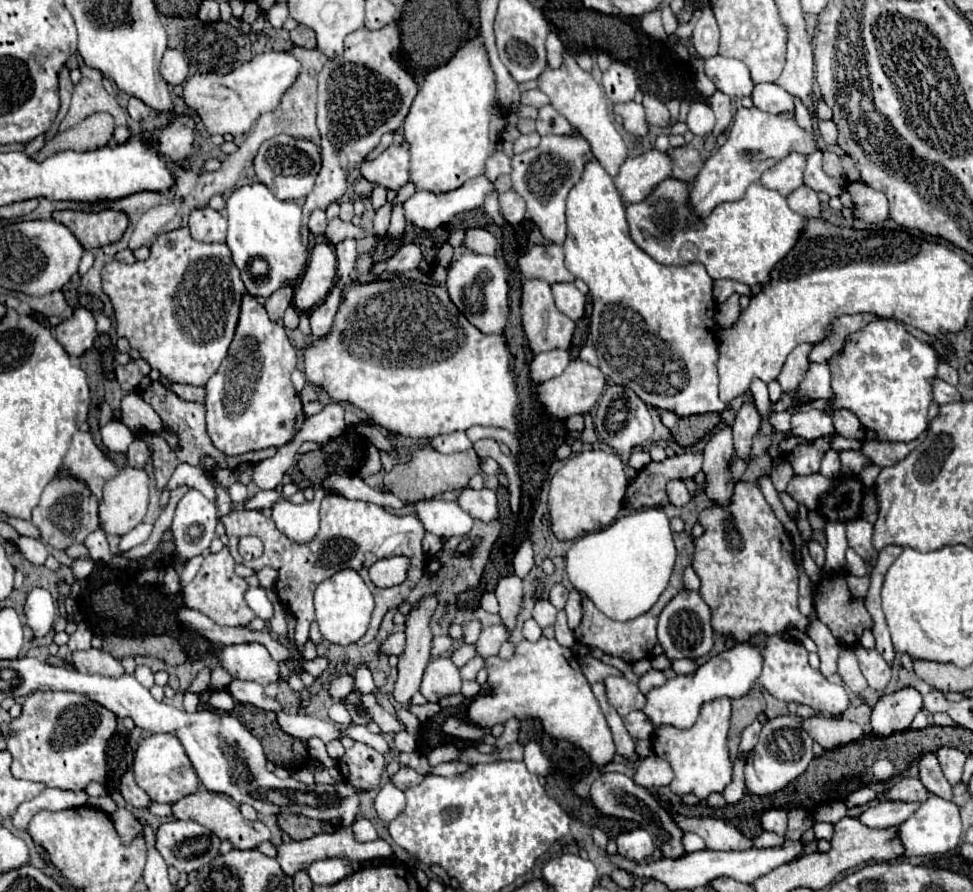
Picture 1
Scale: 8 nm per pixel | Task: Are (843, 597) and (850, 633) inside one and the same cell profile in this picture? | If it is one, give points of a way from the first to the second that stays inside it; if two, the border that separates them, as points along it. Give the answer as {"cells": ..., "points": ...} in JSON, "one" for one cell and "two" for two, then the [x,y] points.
{"cells":"one","points":[[842,622]]}

